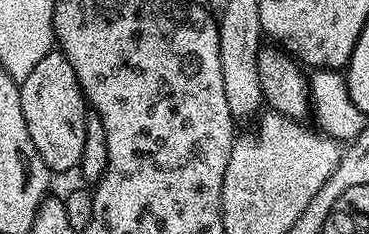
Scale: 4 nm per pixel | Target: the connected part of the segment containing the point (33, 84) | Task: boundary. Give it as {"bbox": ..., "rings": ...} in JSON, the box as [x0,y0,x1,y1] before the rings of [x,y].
{"bbox":[18,49,88,172],"rings":[[[51,49],[47,55],[36,61],[36,69],[28,73],[28,77],[21,80],[18,92],[20,93],[20,109],[24,109],[24,125],[28,129],[28,137],[32,137],[32,145],[36,145],[36,153],[50,168],[51,172],[73,172],[80,161],[80,153],[84,153],[84,121],[88,114],[86,96],[78,87],[78,78],[61,50]]]}

